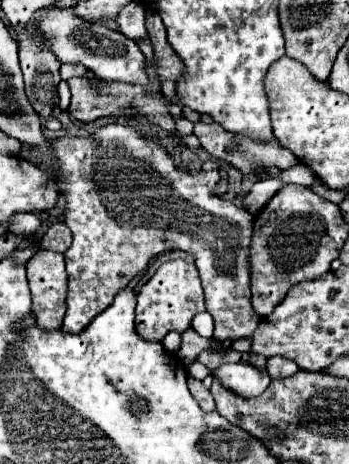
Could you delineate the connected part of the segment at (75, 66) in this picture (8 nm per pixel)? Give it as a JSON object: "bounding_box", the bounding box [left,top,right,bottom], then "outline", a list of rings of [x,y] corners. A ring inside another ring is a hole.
{"bounding_box":[61,63,87,79],"outline":[[[67,63],[67,65],[61,67],[61,77],[63,79],[71,79],[71,77],[77,77],[77,75],[87,75],[83,65],[79,65],[79,63]]]}

